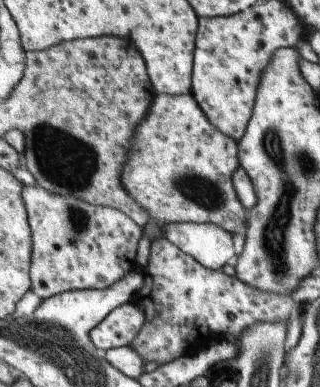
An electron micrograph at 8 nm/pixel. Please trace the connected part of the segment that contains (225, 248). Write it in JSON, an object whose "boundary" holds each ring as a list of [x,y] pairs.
{"boundary":[[[171,222],[164,224],[162,235],[164,237],[161,238],[167,238],[185,253],[193,256],[201,265],[212,270],[221,270],[221,267],[223,267],[225,271],[229,271],[229,275],[236,275],[236,264],[229,263],[237,255],[235,253],[235,245],[233,245],[233,234],[223,226],[211,222]]]}

